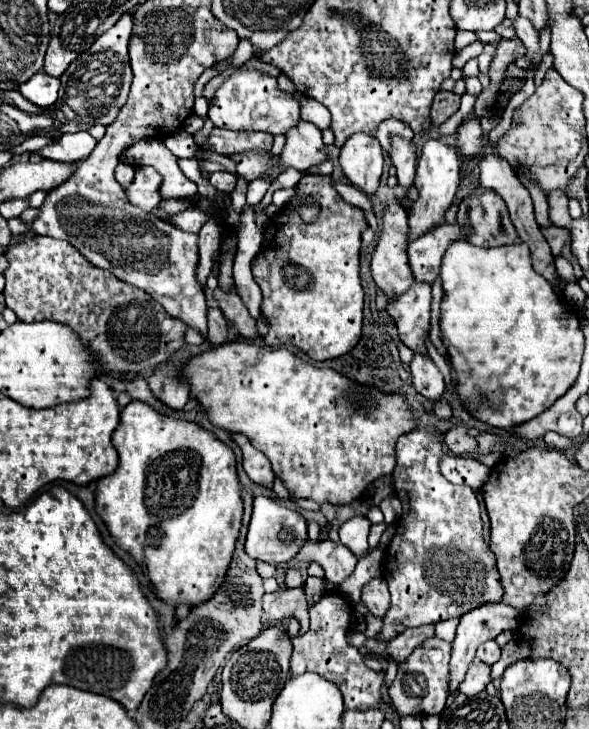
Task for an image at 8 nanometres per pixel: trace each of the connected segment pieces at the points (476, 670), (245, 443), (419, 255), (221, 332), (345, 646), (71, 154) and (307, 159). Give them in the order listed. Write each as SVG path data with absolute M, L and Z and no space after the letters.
M473 659L471 665L469 665L469 671L467 671L467 677L465 677L465 681L461 683L459 691L465 693L465 695L469 695L469 697L481 693L481 691L485 689L485 685L491 683L489 673L491 673L491 667L489 667L489 665L481 663L479 659Z
M231 433L231 439L239 445L239 449L243 451L243 467L245 467L245 473L249 475L251 481L259 483L259 485L265 485L265 487L273 487L273 469L271 469L271 463L269 459L257 451L249 439L241 433Z
M441 223L433 231L429 231L425 237L419 237L417 241L409 243L407 255L409 255L409 265L417 281L433 283L439 277L441 271L441 259L445 255L445 249L457 241L465 239L467 233L463 227L455 223Z
M209 309L207 319L209 319L209 335L207 335L207 341L211 345L225 343L227 341L227 321L225 321L221 309Z
M327 593L317 605L309 609L311 627L305 635L293 639L291 655L291 675L301 675L305 671L319 673L327 681L335 683L345 699L347 709L369 709L377 707L381 701L383 673L375 673L365 667L361 653L347 643L347 633L351 631L351 605L339 593Z
M79 131L79 133L67 133L67 135L57 137L55 141L45 145L37 153L43 159L75 163L75 161L81 161L81 159L89 157L89 153L93 151L95 145L97 145L95 139L87 131Z
M301 121L285 137L287 137L287 145L285 145L285 151L281 155L281 159L283 159L282 169L267 171L260 178L276 178L280 170L284 171L289 167L295 167L297 171L307 171L309 167L327 161L327 147L323 143L323 133L313 123Z

